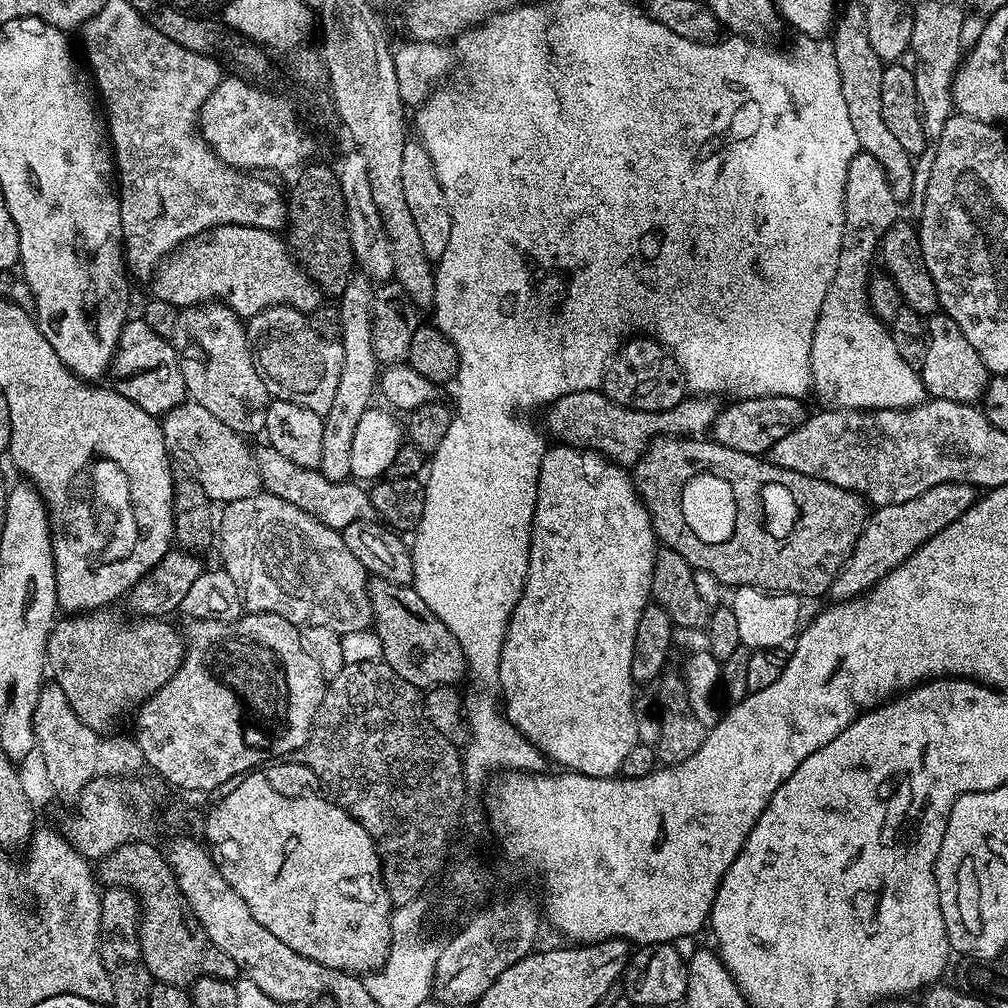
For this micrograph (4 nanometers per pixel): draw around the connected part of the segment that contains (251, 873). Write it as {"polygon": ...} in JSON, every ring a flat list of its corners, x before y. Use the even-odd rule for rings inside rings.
{"polygon":[[260,770,247,773,224,794,212,809,207,809,203,839,220,868,222,878,226,878,238,898,250,906,250,914,254,914,254,918,274,934,274,938,286,942,290,950,327,968,365,974,383,967,392,947,394,905,384,884,380,855,364,827,349,812,323,795,286,798,278,794]]}

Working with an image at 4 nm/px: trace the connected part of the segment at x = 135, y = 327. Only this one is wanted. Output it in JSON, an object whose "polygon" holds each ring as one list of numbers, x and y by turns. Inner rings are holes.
{"polygon":[[129,318,124,321,116,353,112,359,110,376,113,376,114,387,118,394,130,398,134,406,142,406,146,414,162,418,170,410,183,404,186,399,184,391,185,365,181,353,172,345,173,341,162,334,154,334,146,326,143,318]]}

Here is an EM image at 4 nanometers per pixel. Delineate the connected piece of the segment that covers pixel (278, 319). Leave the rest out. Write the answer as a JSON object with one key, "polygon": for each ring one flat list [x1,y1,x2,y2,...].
{"polygon":[[285,304,254,314,246,324,248,342,254,349,256,369,266,386,269,397,286,402,298,402,306,410,321,414,330,410,338,390,340,363,344,351,339,339,327,340,316,335,312,321,305,313]]}

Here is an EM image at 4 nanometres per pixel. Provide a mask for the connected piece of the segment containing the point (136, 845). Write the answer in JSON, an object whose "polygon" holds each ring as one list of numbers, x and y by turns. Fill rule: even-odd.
{"polygon":[[133,842,118,846,98,864,98,880,101,885,113,888,124,888,140,901,140,959,144,969,152,976,153,981,161,984,173,984,187,989,198,978,222,978,235,981,241,975,240,967,234,958,227,956,202,930,198,918,189,910,184,901,182,890,178,886,178,878,174,878,174,870,168,865,168,857,149,842]]}

